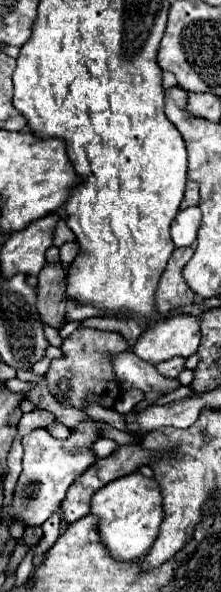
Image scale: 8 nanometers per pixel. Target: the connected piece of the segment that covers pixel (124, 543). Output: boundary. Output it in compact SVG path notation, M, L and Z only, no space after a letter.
M134 472L98 490L98 494L94 494L92 498L90 512L98 516L98 536L110 556L116 562L132 562L142 558L158 536L158 528L162 522L162 496L156 480Z

